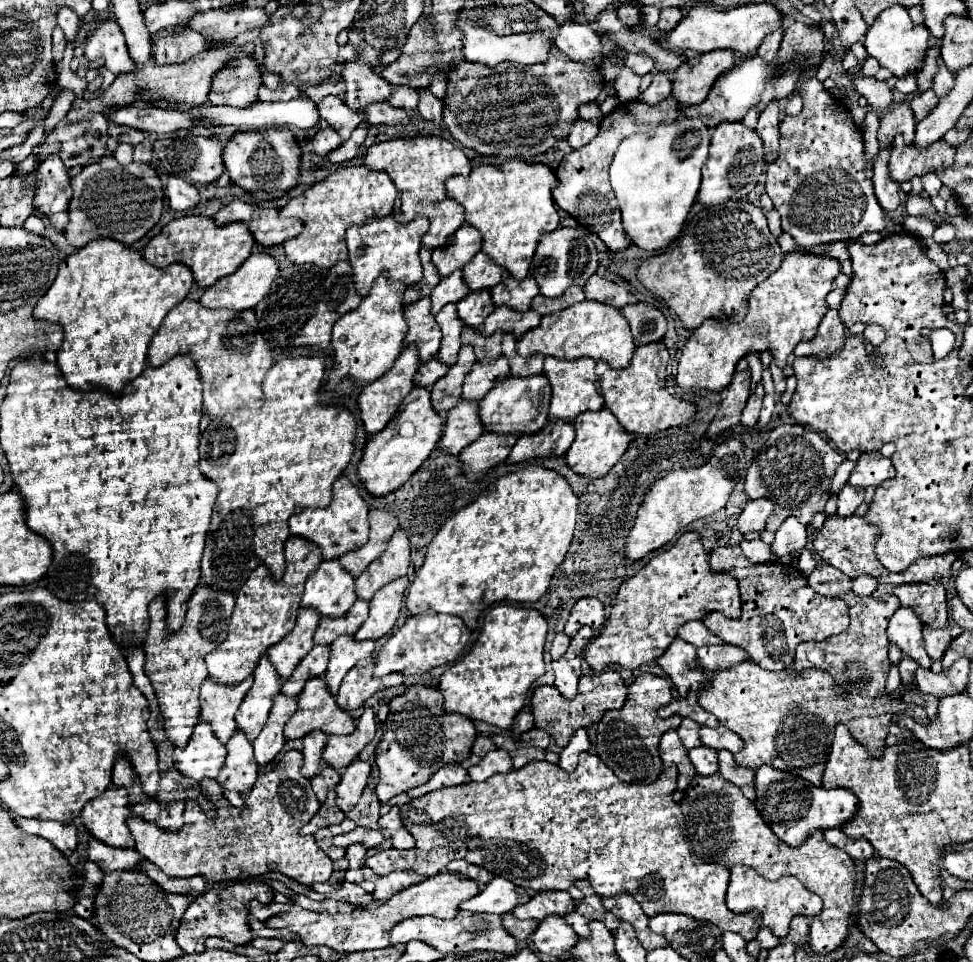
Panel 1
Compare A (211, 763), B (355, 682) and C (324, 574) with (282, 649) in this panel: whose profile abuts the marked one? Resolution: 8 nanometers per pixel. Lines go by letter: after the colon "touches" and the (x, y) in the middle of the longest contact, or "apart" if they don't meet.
A: apart
B: apart
C: touches (313, 609)

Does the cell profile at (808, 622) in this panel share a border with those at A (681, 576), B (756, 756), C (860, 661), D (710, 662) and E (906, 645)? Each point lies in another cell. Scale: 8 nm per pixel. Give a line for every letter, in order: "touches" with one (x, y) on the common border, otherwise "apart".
A: touches (738, 591)
B: touches (765, 668)
C: touches (833, 634)
D: touches (737, 646)
E: apart

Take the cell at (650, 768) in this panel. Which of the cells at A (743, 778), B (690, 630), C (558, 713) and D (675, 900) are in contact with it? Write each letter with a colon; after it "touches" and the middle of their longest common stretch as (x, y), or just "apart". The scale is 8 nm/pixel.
A: apart
B: apart
C: touches (616, 708)
D: touches (623, 780)

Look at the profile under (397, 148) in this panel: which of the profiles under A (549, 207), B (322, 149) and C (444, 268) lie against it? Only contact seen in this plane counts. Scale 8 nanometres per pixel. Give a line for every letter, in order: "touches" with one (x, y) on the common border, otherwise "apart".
A: touches (452, 197)
B: apart
C: touches (451, 238)

